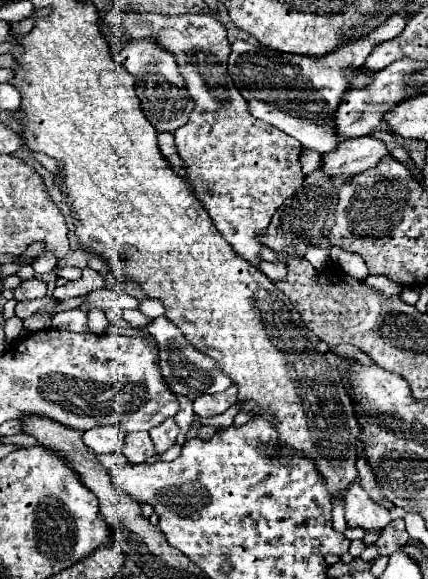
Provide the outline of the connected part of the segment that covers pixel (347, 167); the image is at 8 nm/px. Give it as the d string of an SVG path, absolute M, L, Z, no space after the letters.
M372 136L344 140L342 144L338 144L334 152L328 152L326 156L322 156L322 164L318 168L332 178L354 176L358 172L374 168L384 154L388 154L384 142Z

